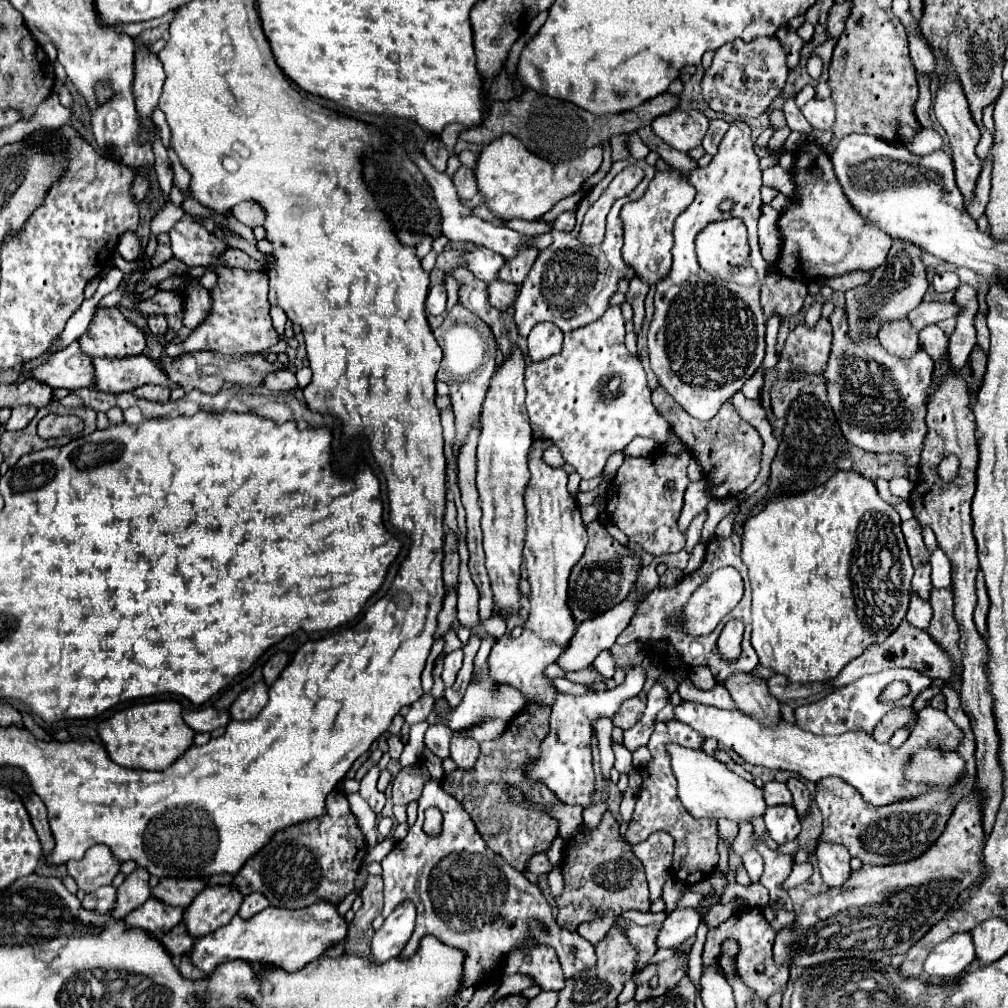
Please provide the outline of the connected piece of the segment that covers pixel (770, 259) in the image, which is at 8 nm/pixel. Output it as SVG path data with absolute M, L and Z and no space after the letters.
M768 204L762 206L762 216L758 220L758 236L760 236L760 252L768 266L776 264L782 246L782 236L776 226L776 216L778 214L772 210L772 206Z

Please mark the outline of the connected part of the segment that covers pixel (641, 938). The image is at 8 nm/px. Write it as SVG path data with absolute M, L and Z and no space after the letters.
M616 918L618 924L628 924L628 936L632 940L632 944L636 944L636 948L640 948L640 964L638 970L642 970L648 960L654 956L654 948L656 948L656 932L660 930L660 924L650 924L650 926L636 926L630 920L624 918Z

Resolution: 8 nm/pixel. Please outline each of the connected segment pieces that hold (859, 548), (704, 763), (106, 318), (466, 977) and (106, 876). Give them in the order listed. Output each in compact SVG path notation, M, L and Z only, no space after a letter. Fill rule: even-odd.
M838 472L838 476L832 476L832 480L828 480L826 486L814 488L812 492L804 492L804 496L788 496L788 500L768 500L766 508L754 518L750 518L744 526L742 560L748 566L752 588L752 638L750 638L752 648L758 654L760 666L770 668L776 674L782 674L796 684L814 684L814 682L834 680L850 660L858 658L866 648L882 644L890 636L890 632L900 626L910 604L910 580L912 580L914 568L900 530L900 516L894 512L890 504L886 504L878 496L876 486L868 478L856 472Z
M678 744L666 746L672 762L672 772L678 782L678 798L682 800L684 808L696 818L728 818L728 820L744 820L750 822L756 816L762 816L766 810L762 790L756 788L752 782L746 782L732 770L728 770L722 762L714 756L708 756L702 750L684 748Z
M98 308L86 330L78 338L80 350L92 356L136 356L146 348L140 328L128 322L118 308Z
M430 780L424 786L418 800L416 824L382 860L382 868L384 906L381 915L387 918L404 900L410 900L418 912L414 934L400 957L410 958L426 934L436 936L440 942L464 952L462 988L480 982L498 982L502 978L506 956L516 948L526 948L528 940L530 944L552 946L566 978L572 978L576 972L584 972L584 968L592 968L594 964L594 946L578 932L564 930L556 924L552 908L540 888L484 844L468 812L460 808L456 798L444 794L436 780ZM428 806L436 806L444 814L444 828L436 838L430 838L422 830L424 810Z
M90 848L82 860L70 860L66 864L68 874L76 880L78 890L94 892L100 886L106 886L114 880L120 870L120 862L112 860L110 848Z

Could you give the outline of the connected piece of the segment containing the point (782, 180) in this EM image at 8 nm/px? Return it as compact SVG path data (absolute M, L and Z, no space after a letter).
M779 164L762 171L763 185L778 189L788 198L794 198L795 186L792 176Z

